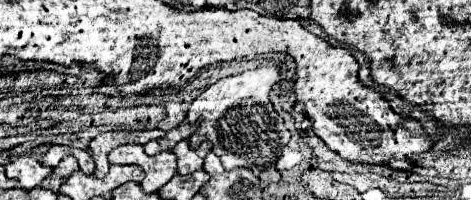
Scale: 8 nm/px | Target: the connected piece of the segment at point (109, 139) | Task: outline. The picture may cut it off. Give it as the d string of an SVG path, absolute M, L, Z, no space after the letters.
M110 130L104 132L100 136L96 136L90 142L90 154L96 162L96 178L104 178L108 174L108 154L110 150L114 150L120 144L146 144L150 140L158 140L162 138L164 132L162 130Z

